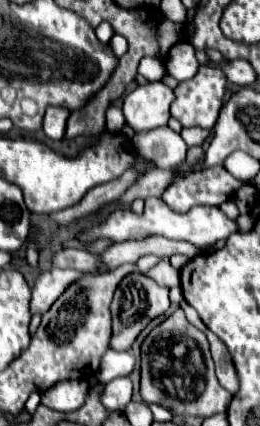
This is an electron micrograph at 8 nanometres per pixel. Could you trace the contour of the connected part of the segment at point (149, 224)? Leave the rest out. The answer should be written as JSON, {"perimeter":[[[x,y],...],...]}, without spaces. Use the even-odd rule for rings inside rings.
{"perimeter":[[[152,198],[152,200],[146,200],[142,216],[134,214],[130,208],[118,208],[108,216],[106,222],[96,224],[86,234],[82,234],[80,240],[92,242],[96,238],[110,238],[114,242],[124,242],[124,240],[132,240],[132,238],[138,240],[138,238],[144,238],[148,234],[160,234],[160,236],[166,236],[170,240],[192,242],[194,246],[204,250],[204,248],[216,244],[218,240],[226,240],[230,234],[234,234],[238,230],[240,230],[238,222],[224,216],[224,212],[218,206],[196,206],[190,212],[182,214],[182,212],[174,212],[172,208],[168,208],[162,198]]]}

